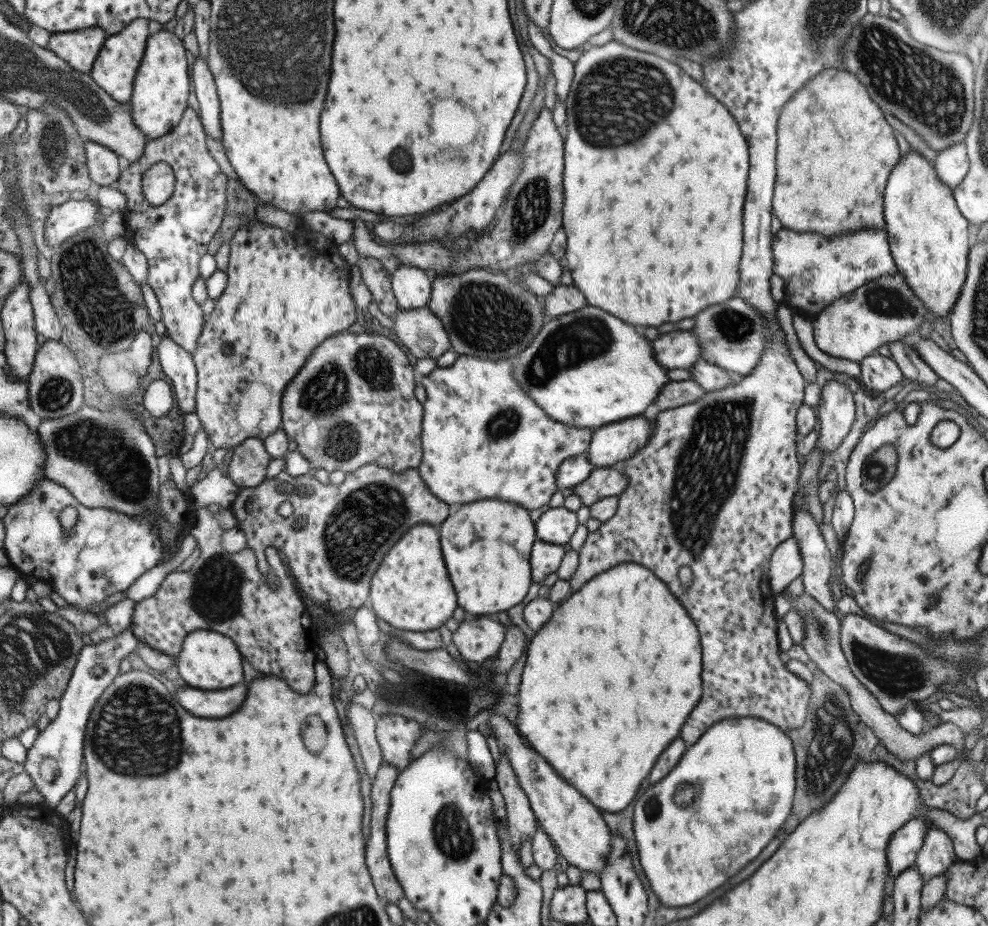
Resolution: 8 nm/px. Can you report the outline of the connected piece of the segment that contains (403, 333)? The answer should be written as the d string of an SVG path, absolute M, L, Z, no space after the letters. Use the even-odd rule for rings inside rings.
M427 308L398 309L393 316L393 333L415 358L436 359L451 350L442 322ZM418 340L429 340L429 348L421 348Z

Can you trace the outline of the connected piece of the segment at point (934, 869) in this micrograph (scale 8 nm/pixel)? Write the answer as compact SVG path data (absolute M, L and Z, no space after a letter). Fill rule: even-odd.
M929 828L917 851L913 868L924 880L941 875L953 864L956 854L952 840L941 829Z

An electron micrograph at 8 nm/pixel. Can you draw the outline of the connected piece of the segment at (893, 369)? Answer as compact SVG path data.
M877 352L862 358L859 366L860 375L857 379L869 392L883 392L903 378L892 359L878 355Z

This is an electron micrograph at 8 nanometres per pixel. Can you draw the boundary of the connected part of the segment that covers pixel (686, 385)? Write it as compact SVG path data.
M690 378L683 381L667 381L662 384L652 403L659 411L667 410L682 404L689 404L703 393L707 394L707 391L703 390L698 382Z

